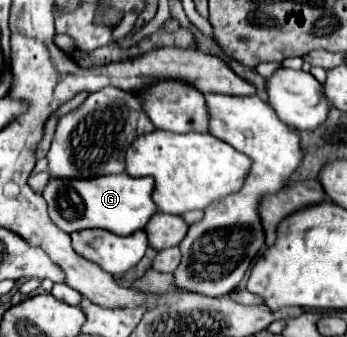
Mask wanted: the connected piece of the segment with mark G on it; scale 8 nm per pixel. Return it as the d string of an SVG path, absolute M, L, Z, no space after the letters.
M111 174L97 178L49 178L43 188L47 212L51 222L63 232L77 232L83 228L103 228L115 234L131 234L143 230L149 218L157 212L153 200L153 178L133 178L129 174Z

